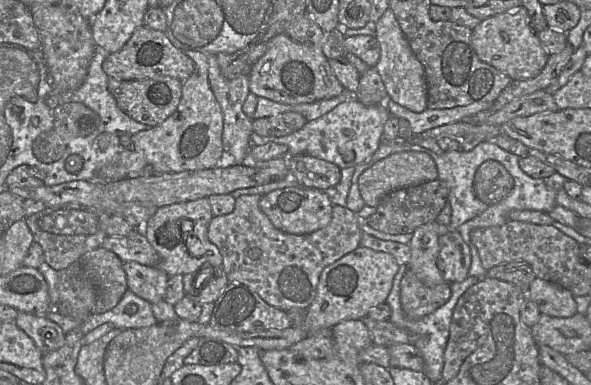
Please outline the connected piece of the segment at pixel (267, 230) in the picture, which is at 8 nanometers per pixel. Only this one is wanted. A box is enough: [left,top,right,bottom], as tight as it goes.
[208,195,360,312]

